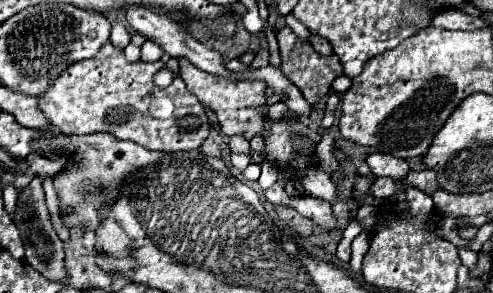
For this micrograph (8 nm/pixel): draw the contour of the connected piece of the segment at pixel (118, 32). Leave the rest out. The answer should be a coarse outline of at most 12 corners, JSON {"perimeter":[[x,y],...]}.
{"perimeter":[[116,23],[112,27],[110,41],[116,47],[130,43],[126,25]]}

